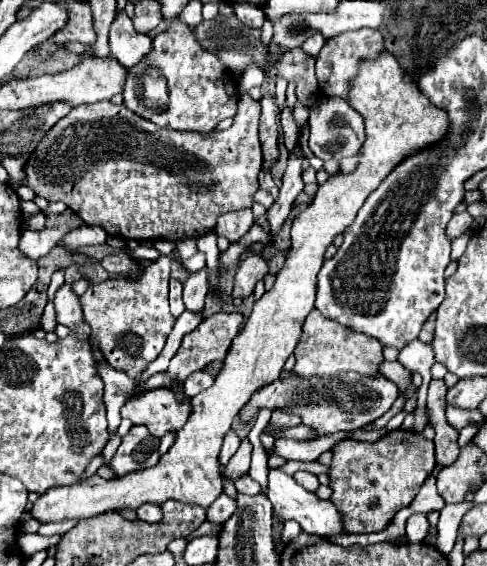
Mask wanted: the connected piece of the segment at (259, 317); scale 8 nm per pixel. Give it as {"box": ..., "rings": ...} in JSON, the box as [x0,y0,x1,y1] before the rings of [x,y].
{"box":[30,50,448,522],"rings":[[[382,50],[374,60],[360,60],[354,80],[348,84],[348,104],[366,120],[366,142],[362,146],[362,160],[352,174],[330,176],[312,200],[312,204],[300,212],[292,222],[292,250],[286,256],[282,270],[276,274],[274,290],[266,292],[246,320],[242,332],[232,342],[228,356],[216,376],[212,388],[192,398],[192,414],[188,422],[176,432],[176,442],[152,468],[138,470],[114,480],[92,476],[72,486],[48,488],[32,506],[30,514],[38,522],[62,522],[92,518],[106,510],[138,510],[142,504],[162,504],[166,500],[178,500],[184,504],[196,504],[208,510],[208,506],[222,492],[220,482],[220,448],[222,436],[230,430],[232,418],[248,402],[248,398],[262,386],[280,378],[286,358],[294,352],[302,320],[314,308],[316,276],[324,262],[326,246],[332,244],[336,234],[342,234],[350,226],[366,202],[368,194],[390,174],[392,166],[404,160],[408,154],[430,146],[448,128],[446,112],[430,104],[430,100],[416,88],[414,82],[406,82],[406,74],[396,62],[394,54]]]}

